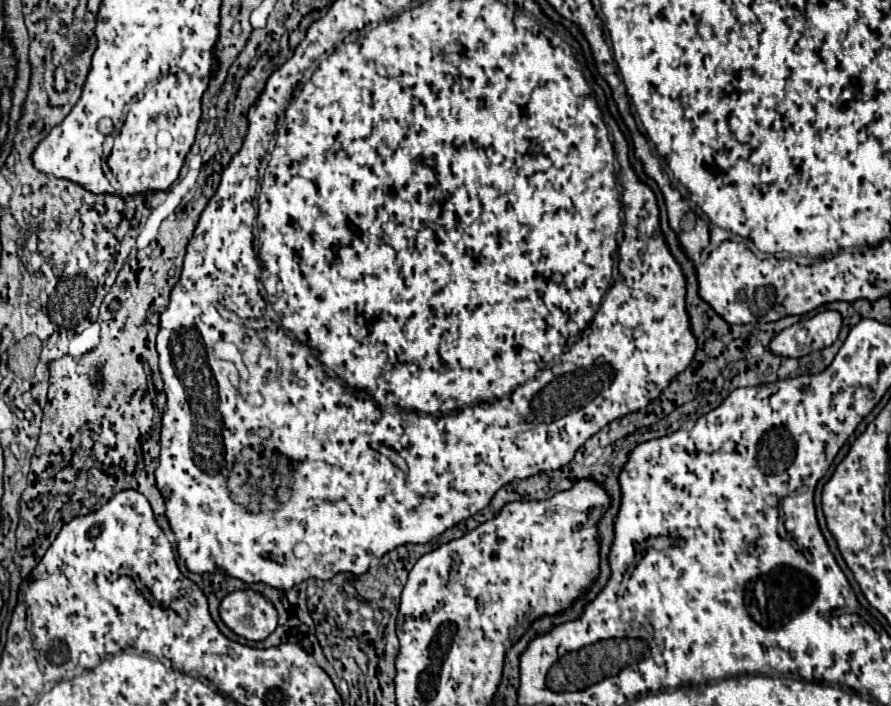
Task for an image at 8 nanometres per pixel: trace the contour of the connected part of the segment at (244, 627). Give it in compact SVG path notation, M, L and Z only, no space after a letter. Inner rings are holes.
M250 588L230 592L220 604L220 618L232 632L254 642L268 638L278 624L274 604Z

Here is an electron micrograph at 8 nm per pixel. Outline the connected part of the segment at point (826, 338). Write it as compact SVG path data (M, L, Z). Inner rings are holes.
M824 310L812 318L804 318L790 328L784 328L770 342L770 350L778 356L802 358L814 350L828 348L840 332L842 316L836 310Z

